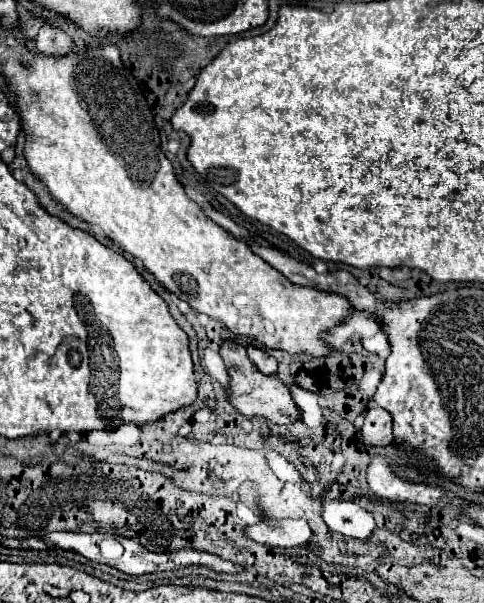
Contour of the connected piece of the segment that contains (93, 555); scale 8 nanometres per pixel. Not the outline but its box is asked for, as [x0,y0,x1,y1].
[42,531,244,575]

